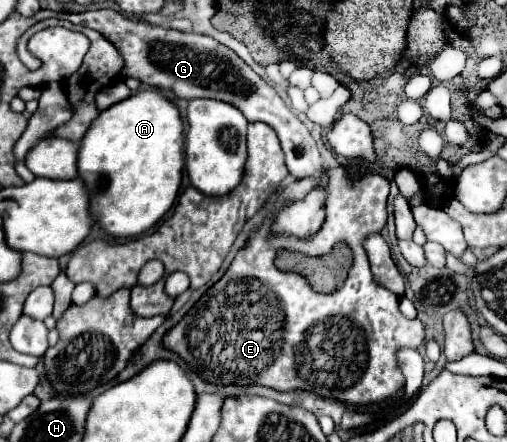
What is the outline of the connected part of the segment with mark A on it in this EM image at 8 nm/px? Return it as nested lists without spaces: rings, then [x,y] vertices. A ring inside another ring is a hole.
[[[155,89],[137,91],[129,99],[123,99],[99,113],[99,117],[91,123],[89,131],[81,139],[77,167],[79,177],[85,181],[91,195],[91,213],[109,235],[117,239],[137,237],[151,229],[171,209],[179,193],[185,167],[183,143],[183,121],[177,105]]]

